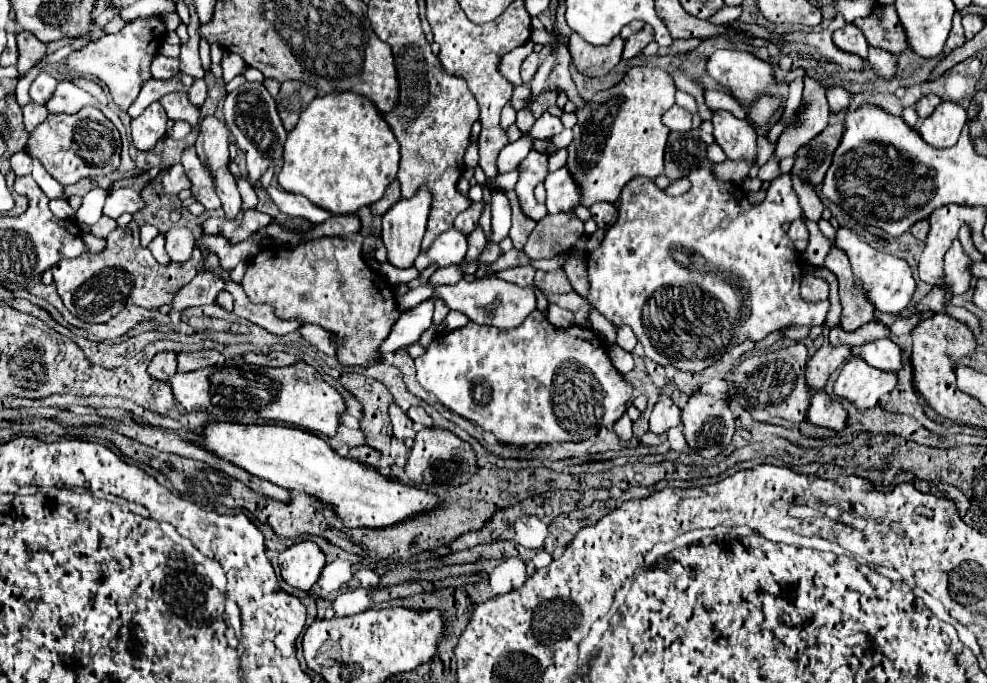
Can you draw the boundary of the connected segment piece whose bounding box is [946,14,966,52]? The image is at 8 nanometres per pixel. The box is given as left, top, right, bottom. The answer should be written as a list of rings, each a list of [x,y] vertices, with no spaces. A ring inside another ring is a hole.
[[[954,14],[954,24],[952,24],[950,36],[946,40],[946,48],[948,48],[948,52],[952,52],[954,48],[962,46],[964,42],[966,42],[966,36],[964,36],[964,30],[962,30],[962,16]]]

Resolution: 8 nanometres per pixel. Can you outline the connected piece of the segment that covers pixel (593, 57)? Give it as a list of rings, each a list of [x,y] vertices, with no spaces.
[[[576,32],[570,34],[570,56],[576,70],[584,76],[606,76],[622,58],[624,40],[616,36],[608,46],[588,46]]]

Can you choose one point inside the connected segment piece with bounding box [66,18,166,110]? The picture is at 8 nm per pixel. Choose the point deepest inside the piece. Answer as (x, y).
(121, 61)

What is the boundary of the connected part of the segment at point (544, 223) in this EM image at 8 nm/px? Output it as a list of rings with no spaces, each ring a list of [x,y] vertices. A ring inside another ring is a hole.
[[[574,210],[554,216],[548,214],[532,230],[532,236],[524,246],[524,254],[528,258],[554,258],[570,252],[582,234],[584,224],[578,220]]]

